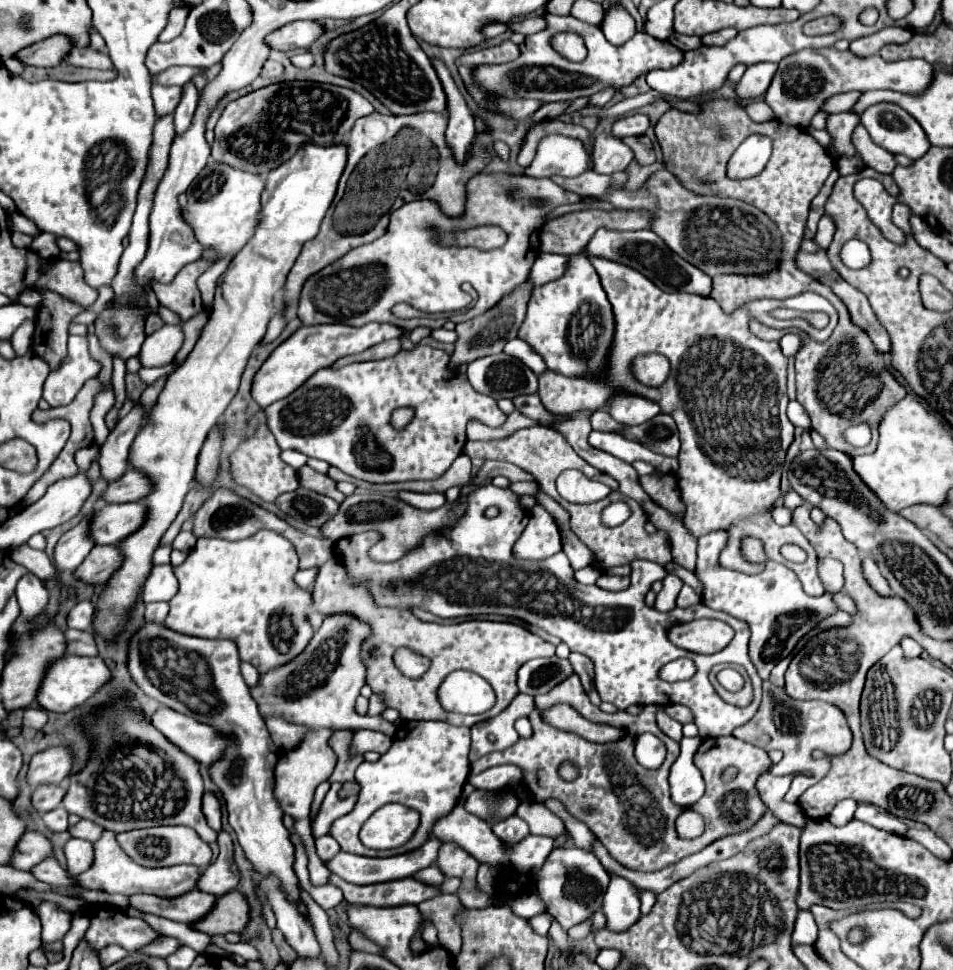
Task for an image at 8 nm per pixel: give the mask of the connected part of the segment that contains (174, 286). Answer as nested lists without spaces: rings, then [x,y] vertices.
[[[193,261],[189,265],[185,265],[177,277],[163,285],[163,283],[155,283],[153,285],[153,291],[159,299],[161,305],[169,307],[171,311],[175,311],[181,321],[189,321],[191,317],[195,317],[201,309],[203,309],[203,303],[201,303],[201,293],[197,289],[197,279],[201,273],[205,273],[215,261]]]

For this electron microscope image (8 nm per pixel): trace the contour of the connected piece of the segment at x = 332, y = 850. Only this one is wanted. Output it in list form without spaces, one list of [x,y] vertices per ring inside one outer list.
[[[323,835],[323,837],[317,837],[315,839],[315,847],[317,847],[317,855],[321,857],[321,861],[329,861],[331,857],[335,857],[341,849],[339,849],[339,843],[331,837],[331,835]]]

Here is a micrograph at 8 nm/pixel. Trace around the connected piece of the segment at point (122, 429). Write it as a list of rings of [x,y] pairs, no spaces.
[[[135,405],[131,413],[117,423],[117,427],[109,433],[107,441],[101,445],[97,463],[99,463],[101,477],[107,483],[115,481],[115,477],[121,477],[127,471],[129,449],[131,449],[135,435],[141,429],[141,423],[143,423],[143,409]]]

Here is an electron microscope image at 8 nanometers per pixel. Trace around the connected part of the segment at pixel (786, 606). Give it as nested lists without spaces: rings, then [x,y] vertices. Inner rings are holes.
[[[715,531],[699,539],[699,559],[695,575],[703,585],[701,597],[707,607],[725,611],[731,617],[737,617],[749,625],[749,657],[757,667],[759,677],[765,681],[771,669],[795,649],[799,639],[807,635],[813,627],[817,627],[825,617],[835,615],[839,607],[833,601],[835,593],[823,593],[821,597],[807,595],[797,575],[775,561],[769,561],[761,575],[745,575],[719,567],[719,555],[727,539],[727,531]]]

